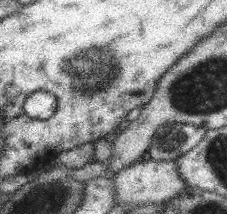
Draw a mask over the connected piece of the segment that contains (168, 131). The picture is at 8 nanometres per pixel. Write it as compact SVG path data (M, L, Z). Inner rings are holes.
M166 123L159 126L151 138L148 154L154 160L174 160L192 150L206 129L186 123Z

